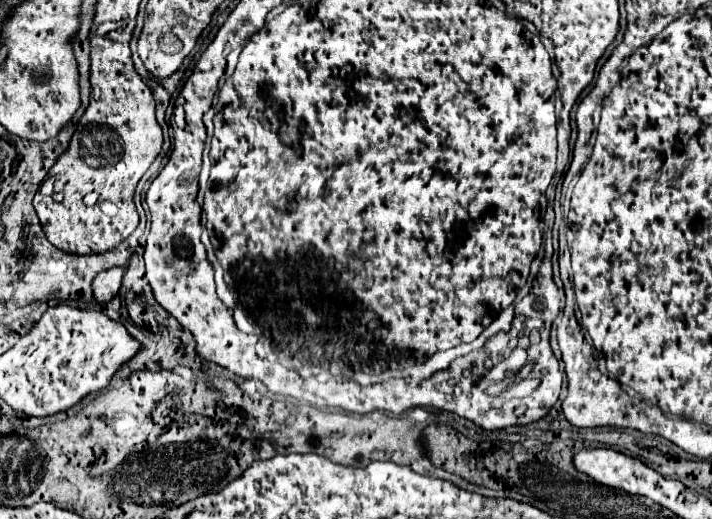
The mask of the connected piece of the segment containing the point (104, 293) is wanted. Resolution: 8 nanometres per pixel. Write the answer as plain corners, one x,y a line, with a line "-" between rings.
115,266
109,270
103,270
95,280
93,280
93,296
97,302
109,302
121,286
121,280
125,276
123,266

